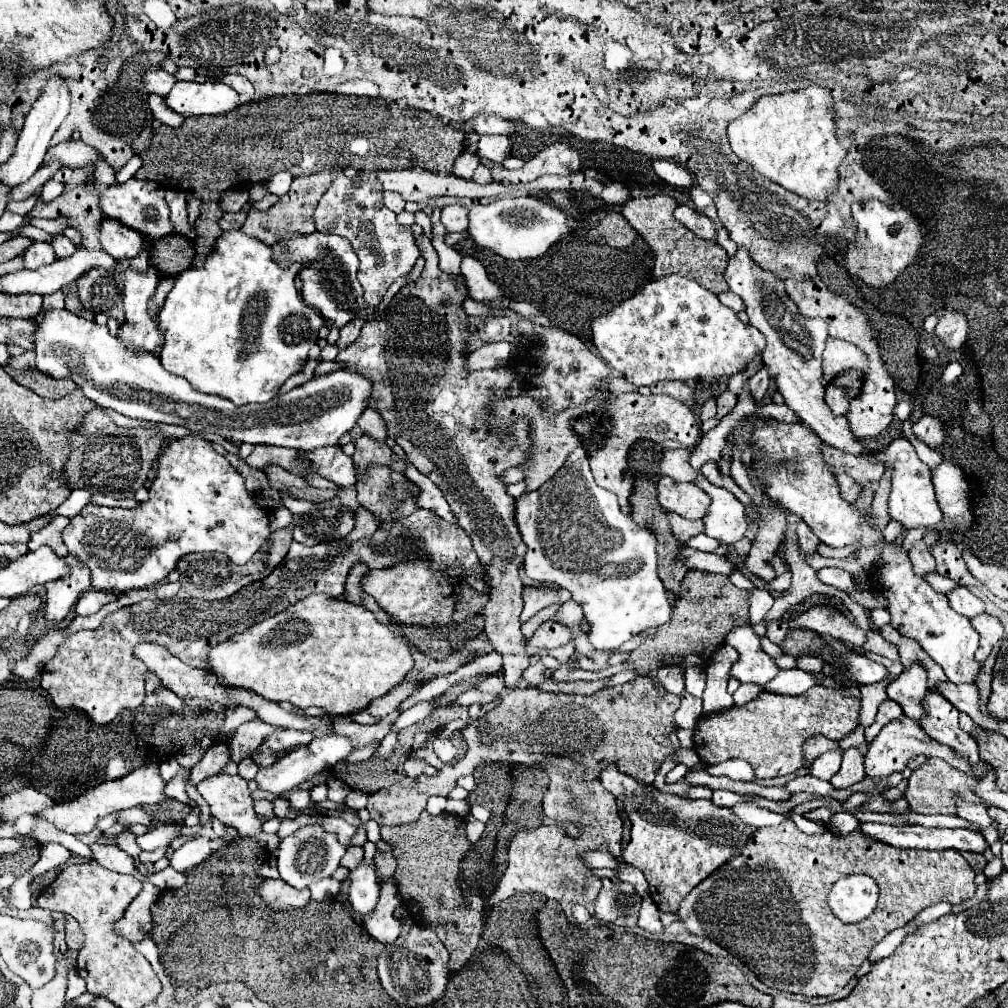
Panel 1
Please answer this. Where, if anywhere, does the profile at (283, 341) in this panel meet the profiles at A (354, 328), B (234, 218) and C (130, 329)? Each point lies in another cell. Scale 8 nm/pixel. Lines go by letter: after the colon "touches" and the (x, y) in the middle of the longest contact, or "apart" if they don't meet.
A: apart
B: touches (232, 230)
C: touches (163, 336)

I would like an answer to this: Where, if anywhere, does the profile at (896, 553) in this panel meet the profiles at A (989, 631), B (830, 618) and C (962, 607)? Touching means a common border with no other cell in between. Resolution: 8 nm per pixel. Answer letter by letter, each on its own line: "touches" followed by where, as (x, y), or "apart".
A: touches (979, 641)
B: apart
C: touches (954, 609)

